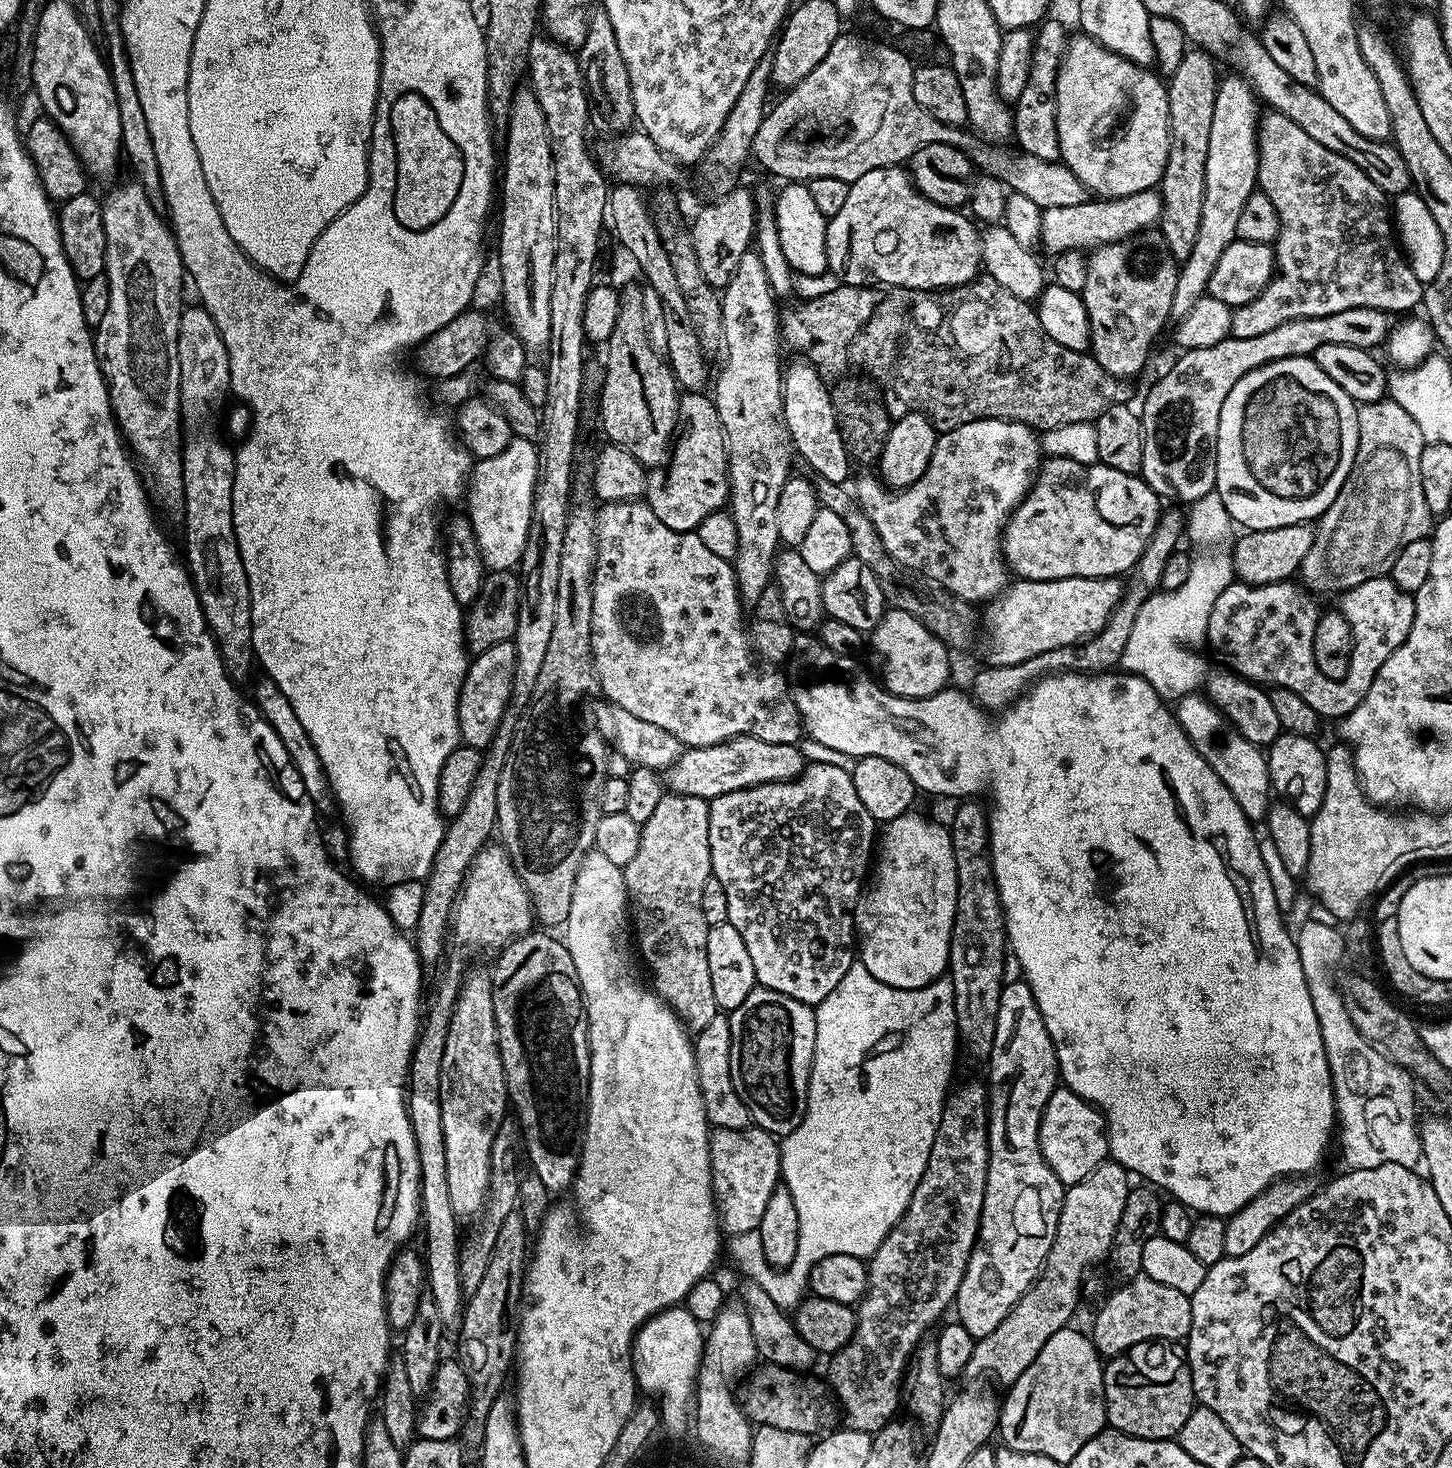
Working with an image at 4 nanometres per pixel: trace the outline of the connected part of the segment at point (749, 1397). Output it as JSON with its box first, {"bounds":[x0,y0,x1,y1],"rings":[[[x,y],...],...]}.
{"bounds":[742,1363,833,1437],"rings":[[[765,1363],[760,1367],[747,1377],[742,1388],[744,1412],[753,1425],[801,1432],[806,1437],[811,1437],[812,1432],[823,1433],[829,1427],[827,1424],[832,1420],[833,1401],[829,1389],[823,1383],[820,1385],[818,1381],[803,1376],[806,1375],[803,1371],[791,1367],[774,1363]]]}

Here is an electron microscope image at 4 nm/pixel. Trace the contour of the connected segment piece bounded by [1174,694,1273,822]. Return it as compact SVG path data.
M1193 694L1183 696L1175 705L1174 715L1182 726L1190 742L1200 751L1200 756L1226 782L1230 794L1242 806L1246 818L1253 822L1263 821L1267 817L1270 799L1273 795L1272 779L1268 777L1268 757L1262 751L1261 745L1247 740L1242 733L1237 732L1234 725L1216 709L1207 695Z

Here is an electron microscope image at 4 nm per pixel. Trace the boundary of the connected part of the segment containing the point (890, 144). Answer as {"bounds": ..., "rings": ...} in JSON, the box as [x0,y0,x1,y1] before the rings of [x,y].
{"bounds":[751,34,1090,210],"rings":[[[841,34],[826,58],[806,78],[782,95],[784,97],[776,105],[773,103],[767,109],[764,120],[754,134],[751,159],[756,159],[766,171],[781,176],[784,182],[809,182],[820,178],[851,182],[862,178],[862,174],[870,174],[870,170],[875,168],[890,168],[911,161],[922,146],[949,144],[965,152],[981,173],[1000,180],[1012,192],[1026,194],[1026,198],[1030,198],[1030,202],[1037,204],[1041,210],[1078,206],[1090,199],[1088,188],[1063,162],[1025,156],[1019,150],[1007,152],[1007,147],[993,146],[963,127],[938,122],[938,118],[918,106],[918,98],[914,98],[913,68],[913,61],[891,43],[875,44],[864,36]]]}

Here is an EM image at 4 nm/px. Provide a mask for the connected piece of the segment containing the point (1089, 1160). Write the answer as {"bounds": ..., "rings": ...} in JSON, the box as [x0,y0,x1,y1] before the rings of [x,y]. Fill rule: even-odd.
{"bounds":[1040,1086,1109,1185],"rings":[[[1058,1086],[1046,1102],[1046,1110],[1040,1123],[1042,1158],[1058,1174],[1064,1185],[1077,1184],[1090,1175],[1095,1168],[1109,1159],[1108,1137],[1104,1114],[1099,1108],[1074,1094],[1069,1088]]]}

